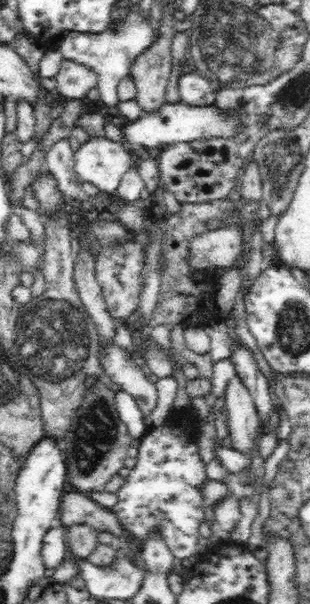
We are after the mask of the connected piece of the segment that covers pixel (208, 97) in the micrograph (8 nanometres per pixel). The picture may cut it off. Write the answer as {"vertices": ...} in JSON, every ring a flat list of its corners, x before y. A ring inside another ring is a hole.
{"vertices":[[194,72,178,79,178,90,180,103,204,106,213,105,216,101,218,87]]}

